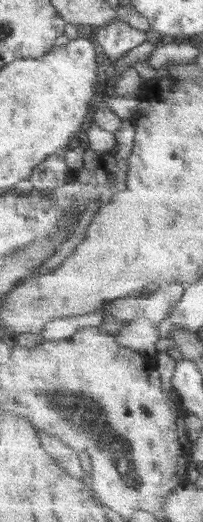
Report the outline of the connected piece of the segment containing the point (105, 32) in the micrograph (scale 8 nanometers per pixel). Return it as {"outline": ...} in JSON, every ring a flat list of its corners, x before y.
{"outline":[[120,17,112,24,96,30,97,42,112,62,124,59,132,49,140,47,148,41,148,33,139,31,130,24,124,22]]}

